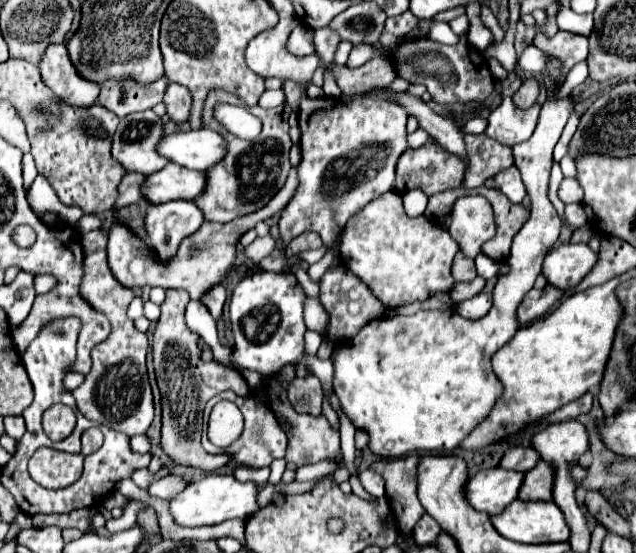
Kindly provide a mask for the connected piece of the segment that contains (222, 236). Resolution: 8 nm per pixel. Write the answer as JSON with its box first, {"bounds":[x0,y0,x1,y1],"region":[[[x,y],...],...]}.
{"bounds":[107,167,299,301],"region":[[[291,167],[285,187],[281,187],[279,193],[263,209],[259,209],[251,215],[243,215],[239,219],[233,219],[231,223],[221,223],[221,225],[219,223],[203,223],[199,227],[199,231],[195,231],[195,235],[189,235],[187,239],[183,239],[183,243],[179,245],[179,251],[171,259],[167,259],[165,263],[125,223],[121,223],[117,219],[119,211],[113,209],[115,219],[111,225],[111,235],[109,235],[109,245],[107,245],[109,267],[115,275],[115,279],[119,283],[123,283],[125,287],[133,289],[133,287],[151,285],[151,287],[163,287],[163,289],[185,289],[191,299],[199,301],[211,287],[215,287],[227,279],[229,271],[235,265],[237,243],[239,243],[241,235],[247,233],[249,229],[255,229],[255,225],[259,221],[265,221],[265,219],[281,213],[283,207],[287,207],[287,203],[293,199],[297,185],[299,185],[297,167]]]}

